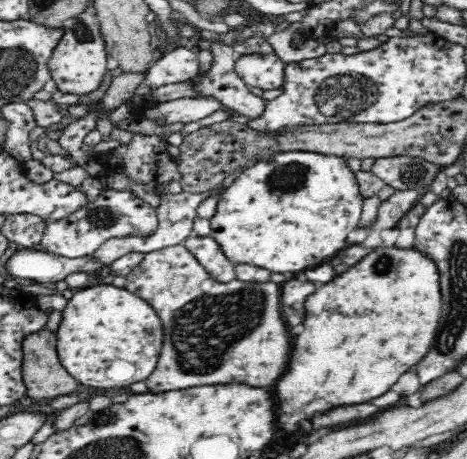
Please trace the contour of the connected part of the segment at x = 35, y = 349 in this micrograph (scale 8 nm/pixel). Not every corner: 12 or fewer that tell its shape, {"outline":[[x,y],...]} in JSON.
{"outline":[[51,331],[23,339],[23,381],[33,399],[79,389],[59,363]]}

